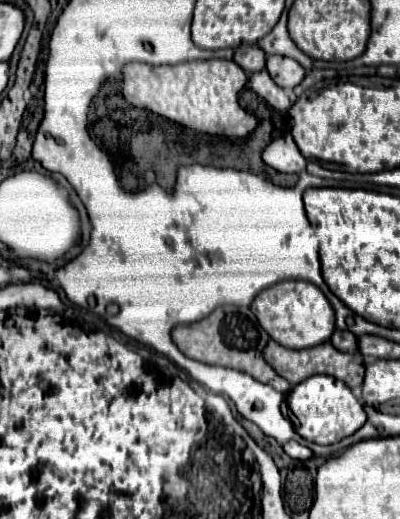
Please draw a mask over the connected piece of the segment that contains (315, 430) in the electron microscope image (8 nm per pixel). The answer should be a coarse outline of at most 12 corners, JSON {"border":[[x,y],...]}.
{"border":[[312,375],[286,395],[298,433],[332,445],[366,423],[352,391]]}

